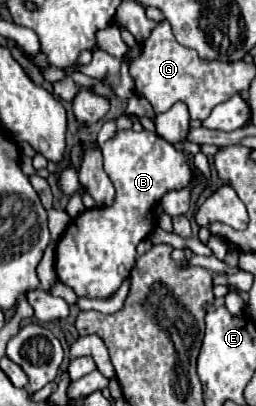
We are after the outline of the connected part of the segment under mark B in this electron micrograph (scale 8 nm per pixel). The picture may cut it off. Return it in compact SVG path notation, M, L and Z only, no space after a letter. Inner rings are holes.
M117 130L117 134L103 144L103 158L105 158L105 172L117 190L113 204L83 210L77 218L71 220L71 224L59 238L57 250L55 250L55 272L59 280L71 290L75 290L77 296L85 296L85 298L111 298L117 292L117 288L129 276L135 264L137 244L141 240L147 240L157 226L153 208L161 202L161 198L167 192L185 188L193 178L189 156L183 152L177 152L167 140L163 140L161 136L149 130L143 130L143 132Z

